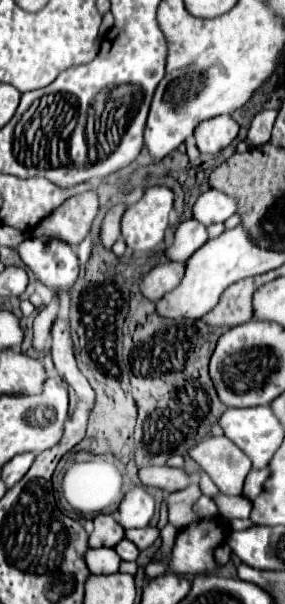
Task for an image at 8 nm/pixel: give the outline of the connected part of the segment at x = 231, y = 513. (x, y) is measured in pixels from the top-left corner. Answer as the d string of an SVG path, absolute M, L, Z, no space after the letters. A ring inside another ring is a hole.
M220 494L220 496L216 498L216 504L218 504L218 508L220 508L220 516L224 516L226 520L250 518L250 512L252 512L252 504L250 504L250 500L246 500L244 496L232 498L232 496Z

